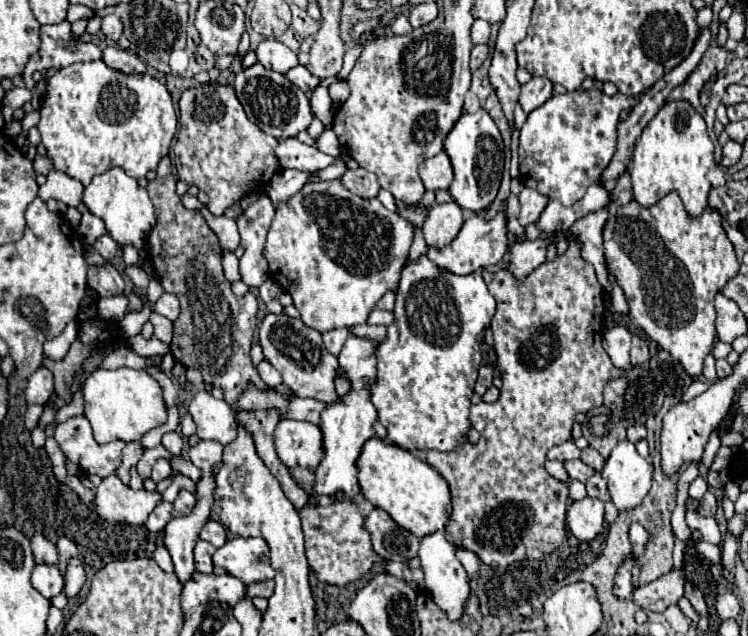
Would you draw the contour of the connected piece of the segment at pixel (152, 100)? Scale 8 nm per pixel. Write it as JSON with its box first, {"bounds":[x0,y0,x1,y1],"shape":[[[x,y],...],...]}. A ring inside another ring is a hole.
{"bounds":[38,60,178,186],"shape":[[[102,60],[86,64],[70,64],[52,78],[48,78],[48,92],[42,102],[38,130],[46,156],[52,160],[54,170],[80,180],[84,186],[90,180],[114,166],[120,166],[128,176],[142,178],[150,170],[156,170],[160,158],[168,154],[170,142],[174,138],[178,120],[172,104],[172,96],[162,82],[150,74],[124,74],[108,68]]]}

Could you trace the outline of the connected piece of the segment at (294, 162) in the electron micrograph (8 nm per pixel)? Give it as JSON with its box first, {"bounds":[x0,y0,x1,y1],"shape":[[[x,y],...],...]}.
{"bounds":[276,138,359,172],"shape":[[[282,138],[276,148],[276,156],[278,156],[282,168],[294,168],[300,172],[314,172],[320,168],[328,168],[336,160],[344,160],[348,168],[359,167],[358,163],[352,160],[350,154],[346,154],[346,152],[342,152],[338,156],[328,156],[328,154],[320,152],[316,146],[308,146],[304,142],[300,142],[298,138]]]}

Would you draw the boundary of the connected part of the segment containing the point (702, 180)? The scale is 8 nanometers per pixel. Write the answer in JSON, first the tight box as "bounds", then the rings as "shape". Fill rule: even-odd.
{"bounds":[632,100,716,216],"shape":[[[674,100],[664,104],[658,114],[646,124],[636,142],[632,158],[632,192],[642,206],[654,206],[668,192],[676,190],[690,216],[700,216],[708,206],[708,172],[716,168],[714,144],[708,136],[704,118],[688,100]]]}

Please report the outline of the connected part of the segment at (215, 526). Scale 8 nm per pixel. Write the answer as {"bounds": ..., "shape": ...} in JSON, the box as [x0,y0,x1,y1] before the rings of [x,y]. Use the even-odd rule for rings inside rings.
{"bounds":[200,520,226,548],"shape":[[[208,520],[200,532],[200,540],[210,542],[214,548],[220,548],[226,542],[226,530],[220,522],[216,520]]]}

